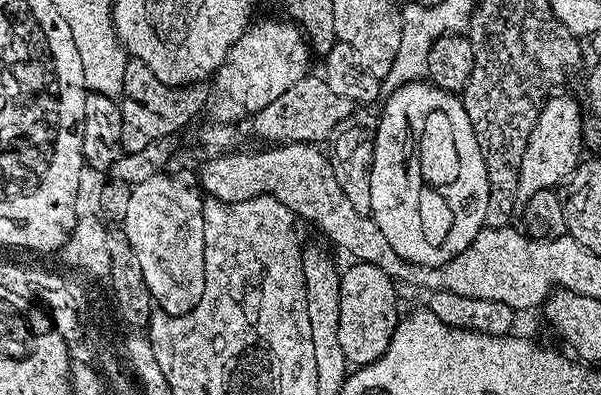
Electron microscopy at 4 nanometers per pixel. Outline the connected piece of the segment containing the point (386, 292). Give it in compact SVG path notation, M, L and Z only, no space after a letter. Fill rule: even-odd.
M358 261L351 264L341 277L339 341L350 364L360 367L386 353L401 314L394 278L377 264Z

